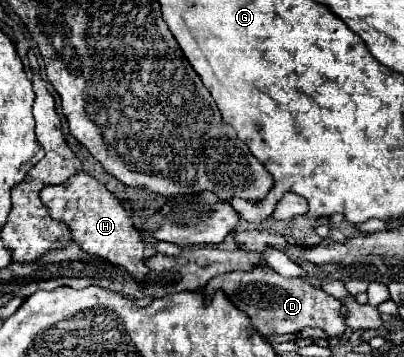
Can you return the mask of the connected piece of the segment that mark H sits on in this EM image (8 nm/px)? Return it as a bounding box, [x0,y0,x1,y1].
[40,172,148,282]

